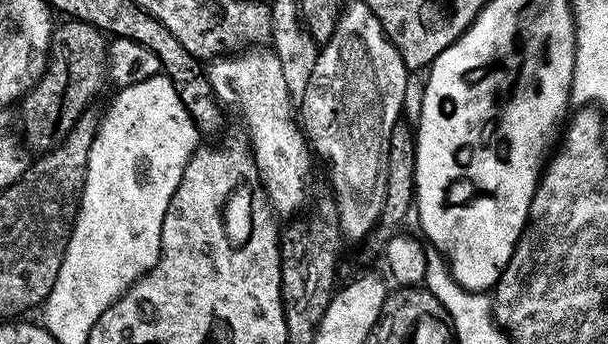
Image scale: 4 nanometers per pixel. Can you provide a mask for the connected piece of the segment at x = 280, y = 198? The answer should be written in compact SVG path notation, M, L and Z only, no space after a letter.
M259 49L248 51L251 52L241 51L232 54L235 55L233 57L221 55L214 58L207 65L209 67L206 66L205 74L220 106L230 114L232 112L237 115L247 125L247 133L251 141L249 147L252 159L255 161L256 176L258 182L261 181L260 186L267 193L268 203L272 210L280 216L291 214L291 216L294 216L297 213L295 211L305 199L307 179L311 171L311 159L313 160L311 147L302 132L300 124L296 121L293 96L287 89L278 56L269 51L267 54L261 53Z

